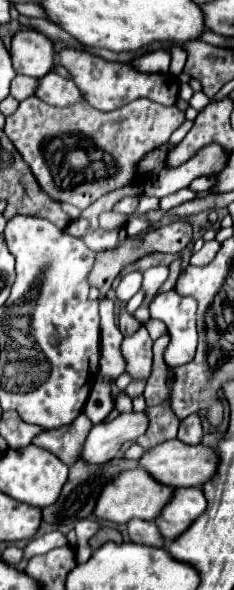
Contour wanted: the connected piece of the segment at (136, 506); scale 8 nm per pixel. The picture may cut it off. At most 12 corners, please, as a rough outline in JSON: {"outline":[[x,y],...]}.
{"outline":[[141,466],[99,494],[95,516],[155,520],[175,490]]}

